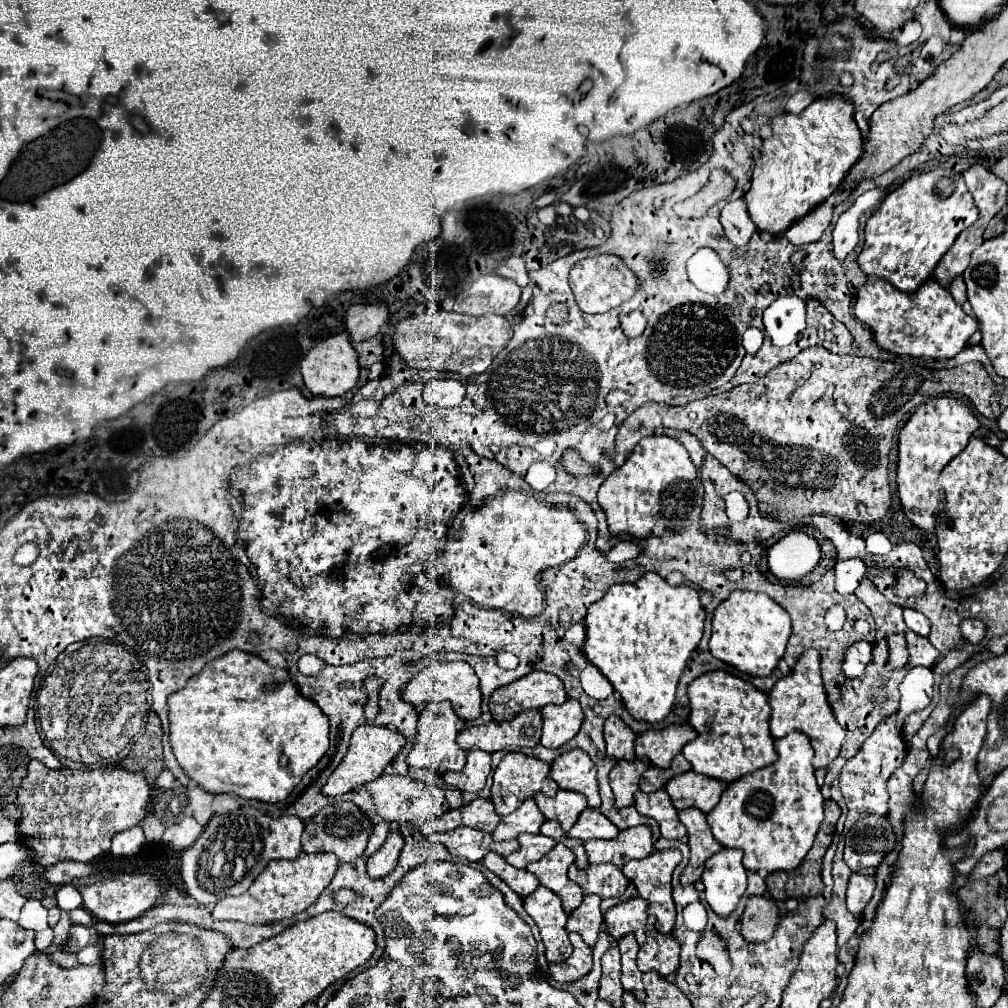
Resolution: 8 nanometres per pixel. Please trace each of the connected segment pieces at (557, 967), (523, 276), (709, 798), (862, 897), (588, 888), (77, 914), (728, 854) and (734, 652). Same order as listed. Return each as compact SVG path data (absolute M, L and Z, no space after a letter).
M569 933L569 939L573 943L573 953L565 963L549 963L551 977L561 983L571 983L581 977L585 977L593 963L591 963L591 947L585 945L579 933Z
M509 257L507 261L503 261L503 263L497 267L497 275L507 277L507 279L513 279L519 287L529 285L529 281L531 281L523 257Z
M687 771L669 779L665 791L673 801L673 807L677 807L679 811L687 807L697 807L703 813L709 813L719 803L719 797L725 791L725 787L725 781L717 781L713 777Z
M853 873L849 877L849 889L847 889L847 909L853 915L861 915L863 907L867 905L867 901L871 899L875 889L875 877L873 875L859 875Z
M603 863L603 865L589 865L587 869L579 869L577 865L569 867L569 877L571 881L579 883L583 887L585 895L599 895L601 899L605 897L621 897L625 893L625 889L629 887L629 879L621 873L621 869L617 869L611 863Z
M77 907L77 909L73 909L69 915L71 915L71 921L73 921L73 925L83 925L83 927L89 927L89 925L93 923L93 917L91 917L91 913L89 913L87 909L83 909L83 907Z
M721 849L705 863L705 873L701 877L705 885L703 895L709 907L721 917L737 909L747 889L747 871L741 859L741 849Z
M733 591L713 615L713 635L709 651L713 657L755 677L769 677L785 653L791 637L789 613L765 593Z

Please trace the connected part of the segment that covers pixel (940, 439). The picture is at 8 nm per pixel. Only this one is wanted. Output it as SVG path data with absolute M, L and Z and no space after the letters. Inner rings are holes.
M933 397L917 407L911 419L899 433L899 465L897 465L897 491L905 515L923 531L931 533L935 521L945 507L943 487L939 483L941 469L961 453L971 435L979 429L979 421L969 405L955 397Z

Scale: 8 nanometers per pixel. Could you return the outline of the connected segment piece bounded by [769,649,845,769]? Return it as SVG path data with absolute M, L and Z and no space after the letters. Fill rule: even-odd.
M807 649L799 657L791 673L787 677L781 677L773 685L769 693L769 705L773 709L771 735L785 737L785 733L791 733L791 731L805 733L811 739L811 745L815 751L815 757L813 757L815 769L827 767L839 755L843 739L845 739L845 731L837 723L831 711L831 705L827 703L827 693L823 689L823 679L821 679L821 655L817 653L817 649Z

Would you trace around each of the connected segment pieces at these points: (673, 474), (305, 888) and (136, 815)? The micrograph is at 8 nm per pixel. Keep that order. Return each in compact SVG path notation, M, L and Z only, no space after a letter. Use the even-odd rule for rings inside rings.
M647 437L639 441L629 459L611 473L599 487L597 501L607 515L611 535L629 533L637 539L647 539L653 527L679 531L695 525L701 519L705 487L699 479L687 449L673 437Z
M301 853L295 861L271 861L265 871L253 881L249 891L237 897L221 899L213 909L213 917L221 921L231 919L241 923L275 923L287 919L295 913L305 911L311 903L317 901L323 889L331 883L337 867L339 861L333 853Z
M41 761L29 763L29 773L17 789L21 807L21 843L33 853L43 867L57 861L89 863L109 851L111 837L143 821L151 785L145 773L131 773L117 765L107 769L49 769Z

